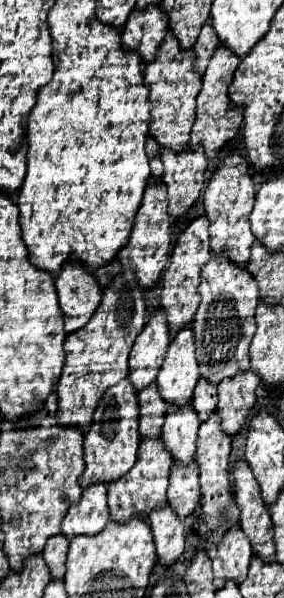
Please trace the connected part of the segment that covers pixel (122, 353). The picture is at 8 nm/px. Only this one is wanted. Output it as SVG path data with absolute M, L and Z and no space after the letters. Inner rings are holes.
M127 268L123 274L119 274L111 286L103 292L103 300L89 320L89 324L83 330L77 330L67 336L65 340L65 358L63 366L63 376L57 384L57 400L59 400L59 410L57 410L57 424L61 426L79 426L79 428L89 428L93 422L93 412L103 394L107 392L109 386L119 382L123 376L129 374L129 352L135 342L135 338L141 334L145 326L145 302L143 302L143 292L135 280L135 274L131 268Z

